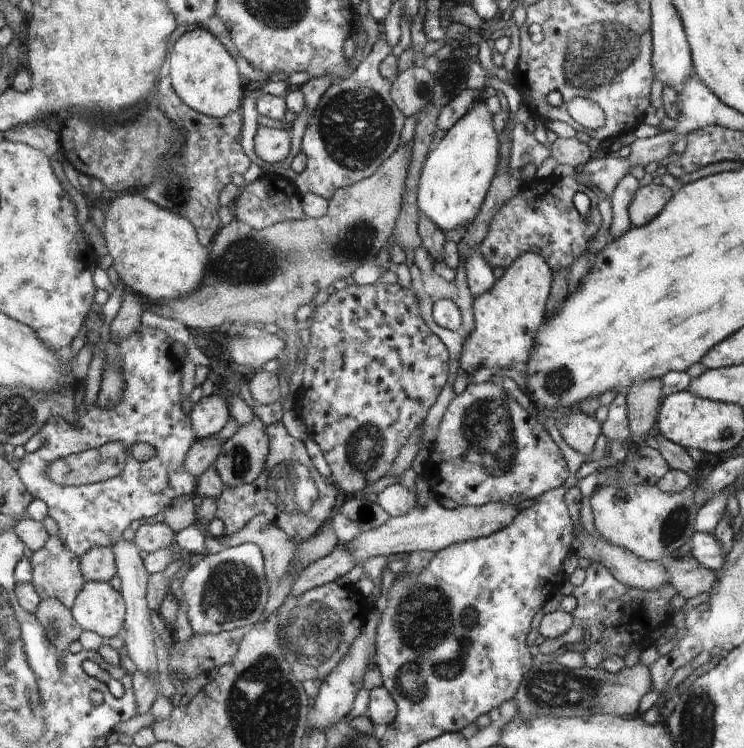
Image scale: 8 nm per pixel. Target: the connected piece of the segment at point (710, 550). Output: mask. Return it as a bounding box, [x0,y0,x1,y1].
[691,532,726,572]

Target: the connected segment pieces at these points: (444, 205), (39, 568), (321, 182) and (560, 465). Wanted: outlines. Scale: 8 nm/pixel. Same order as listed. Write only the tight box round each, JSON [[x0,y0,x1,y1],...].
[[417,98,500,232],[31,536,88,609],[294,31,405,201],[418,381,570,507]]

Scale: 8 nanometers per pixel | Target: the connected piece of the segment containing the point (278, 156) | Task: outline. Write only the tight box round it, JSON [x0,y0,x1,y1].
[255,126,290,163]

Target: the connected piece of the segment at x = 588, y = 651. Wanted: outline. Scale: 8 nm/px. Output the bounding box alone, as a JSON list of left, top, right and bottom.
[572,563,677,669]

